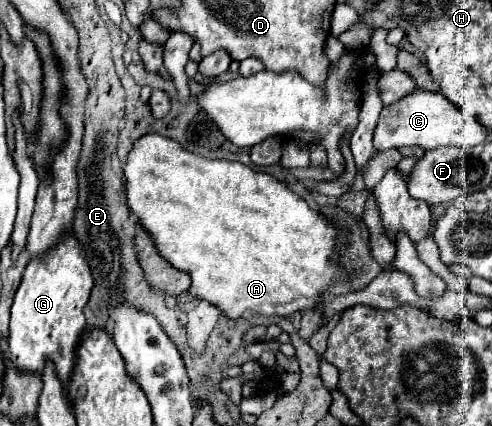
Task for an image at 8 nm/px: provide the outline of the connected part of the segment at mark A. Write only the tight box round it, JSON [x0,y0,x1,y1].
[124,135,350,319]

